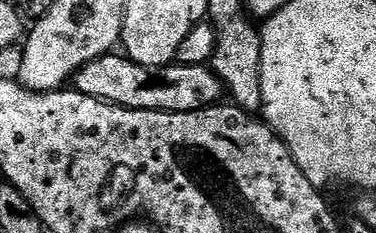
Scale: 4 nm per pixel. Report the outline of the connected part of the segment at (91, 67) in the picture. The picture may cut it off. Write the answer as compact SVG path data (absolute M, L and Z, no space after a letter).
M106 55L87 63L73 78L71 85L76 92L96 101L106 101L109 105L121 105L125 109L150 109L160 113L190 113L196 109L208 109L209 106L218 104L223 97L221 81L213 74L208 64L179 65L174 63L152 69L136 65L124 55Z

